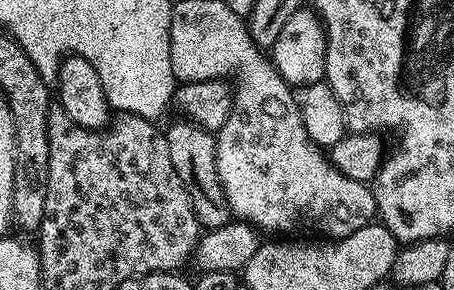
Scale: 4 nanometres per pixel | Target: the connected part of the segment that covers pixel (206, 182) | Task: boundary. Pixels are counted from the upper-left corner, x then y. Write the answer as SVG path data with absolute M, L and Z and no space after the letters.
M179 121L169 130L163 131L166 144L170 148L170 164L174 164L174 172L178 172L178 180L182 180L182 188L186 188L186 196L190 198L194 216L201 227L205 231L220 229L230 221L230 211L224 189L218 180L215 133L204 129L203 126L197 126L195 122Z

